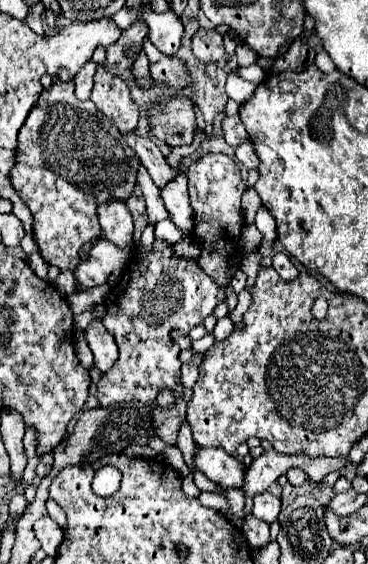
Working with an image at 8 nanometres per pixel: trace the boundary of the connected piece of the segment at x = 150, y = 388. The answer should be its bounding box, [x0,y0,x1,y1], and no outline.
[97,241,225,445]

